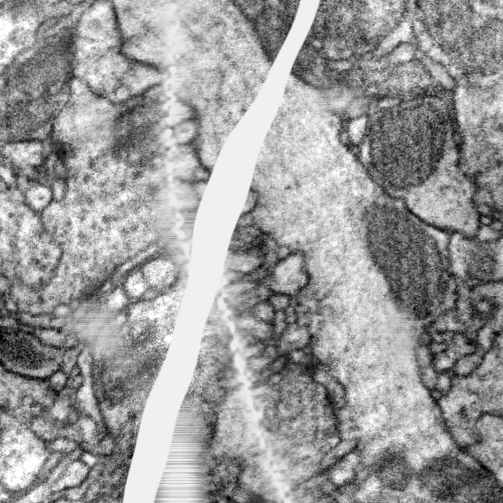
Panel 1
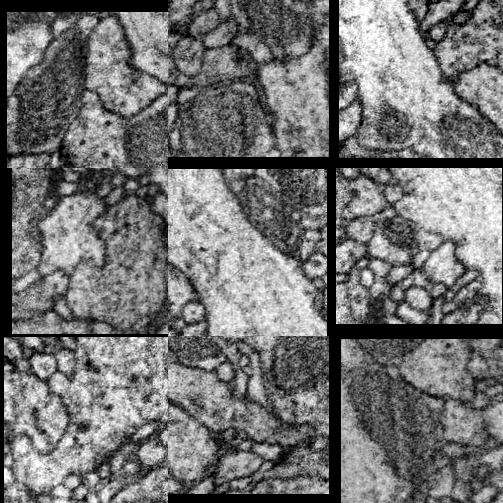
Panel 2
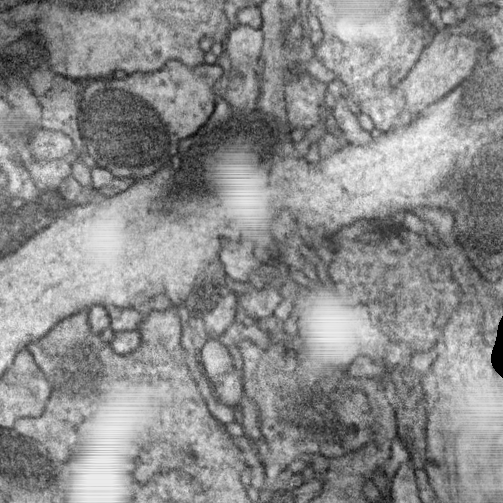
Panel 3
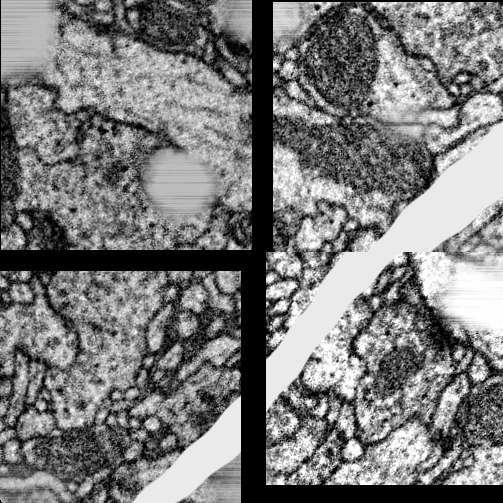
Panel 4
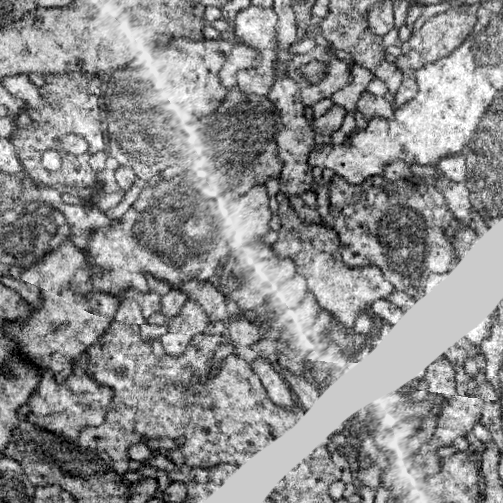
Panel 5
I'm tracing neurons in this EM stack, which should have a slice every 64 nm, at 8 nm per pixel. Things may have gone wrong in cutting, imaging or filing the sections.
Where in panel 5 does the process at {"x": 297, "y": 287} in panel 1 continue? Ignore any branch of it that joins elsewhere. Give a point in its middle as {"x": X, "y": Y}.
{"x": 251, "y": 208}

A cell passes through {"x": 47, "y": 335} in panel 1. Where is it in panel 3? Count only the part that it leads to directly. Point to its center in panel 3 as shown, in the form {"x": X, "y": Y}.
{"x": 306, "y": 413}

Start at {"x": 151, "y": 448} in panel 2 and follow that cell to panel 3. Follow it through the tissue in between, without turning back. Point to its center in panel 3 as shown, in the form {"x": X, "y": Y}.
{"x": 229, "y": 387}

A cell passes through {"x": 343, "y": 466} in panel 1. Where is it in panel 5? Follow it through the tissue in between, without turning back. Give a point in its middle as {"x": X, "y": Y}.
{"x": 454, "y": 168}

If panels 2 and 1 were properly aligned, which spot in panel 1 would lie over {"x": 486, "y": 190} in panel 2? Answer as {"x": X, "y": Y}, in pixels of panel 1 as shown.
{"x": 336, "y": 203}

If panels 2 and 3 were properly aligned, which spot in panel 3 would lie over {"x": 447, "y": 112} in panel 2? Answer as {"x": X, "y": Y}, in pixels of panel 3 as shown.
{"x": 445, "y": 126}

